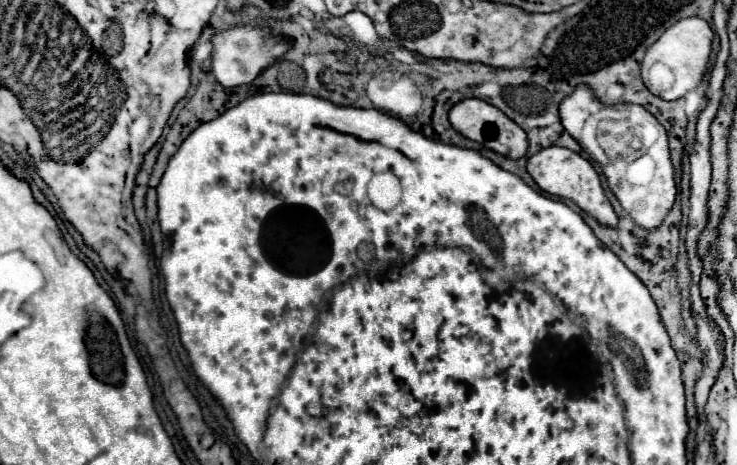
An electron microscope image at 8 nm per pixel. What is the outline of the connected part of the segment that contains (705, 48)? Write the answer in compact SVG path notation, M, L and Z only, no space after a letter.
M683 18L681 22L675 22L669 30L665 30L665 34L647 50L645 54L645 60L641 64L641 74L643 74L643 80L649 78L649 68L655 64L655 62L663 62L667 64L671 70L673 70L673 76L675 76L675 82L673 82L673 88L671 92L663 92L665 96L669 96L669 100L677 100L681 96L685 96L689 90L695 90L703 76L705 76L705 70L709 66L709 54L711 54L711 44L713 44L713 30L711 30L711 24L703 18Z

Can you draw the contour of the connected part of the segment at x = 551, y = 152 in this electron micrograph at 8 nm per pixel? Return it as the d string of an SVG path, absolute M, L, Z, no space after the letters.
M561 146L545 148L531 158L529 174L533 176L533 180L537 182L537 186L541 190L545 190L553 196L559 196L559 198L571 198L585 212L589 212L597 222L607 224L607 226L617 226L617 216L615 216L615 212L601 188L601 180L599 180L597 170L591 166L589 160L581 158L577 152L573 152L569 148L561 148Z

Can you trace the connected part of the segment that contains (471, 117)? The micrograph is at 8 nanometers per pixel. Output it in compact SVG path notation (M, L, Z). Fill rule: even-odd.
M465 98L465 100L457 102L449 110L449 122L463 136L467 136L467 138L471 138L471 140L475 140L475 142L479 142L479 144L483 144L483 146L487 146L487 148L491 148L491 150L495 150L503 156L507 156L507 158L516 160L524 157L527 153L527 133L525 130L485 100Z

